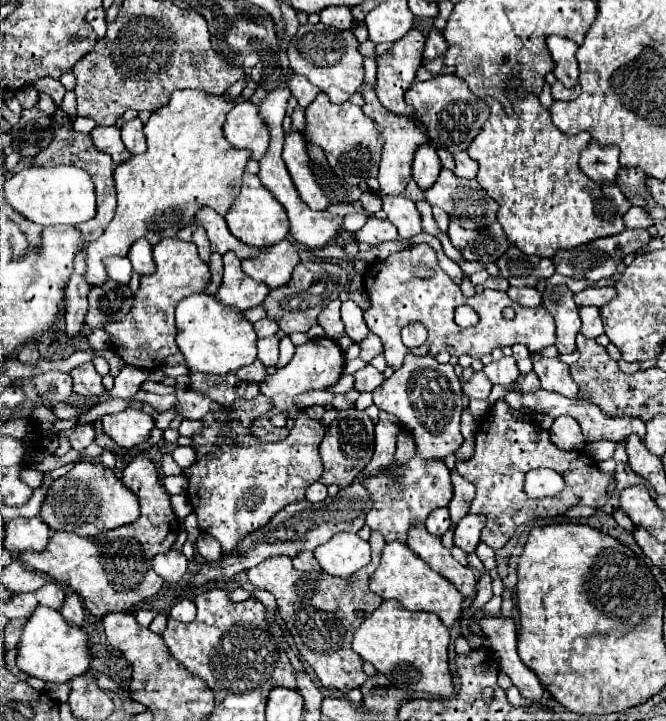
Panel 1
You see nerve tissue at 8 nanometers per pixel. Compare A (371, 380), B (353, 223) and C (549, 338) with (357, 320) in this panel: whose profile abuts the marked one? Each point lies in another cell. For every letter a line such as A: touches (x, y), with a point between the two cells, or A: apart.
A: apart
B: apart
C: touches (365, 322)

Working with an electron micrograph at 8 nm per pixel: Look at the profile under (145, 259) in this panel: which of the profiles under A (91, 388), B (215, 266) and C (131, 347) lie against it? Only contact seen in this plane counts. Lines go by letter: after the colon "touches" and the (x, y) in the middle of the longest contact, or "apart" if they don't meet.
A: apart
B: apart
C: touches (153, 262)

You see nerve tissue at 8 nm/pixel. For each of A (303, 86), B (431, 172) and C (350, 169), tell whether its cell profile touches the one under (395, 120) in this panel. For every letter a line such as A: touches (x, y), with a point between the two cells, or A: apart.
A: apart
B: touches (413, 158)
C: touches (378, 138)

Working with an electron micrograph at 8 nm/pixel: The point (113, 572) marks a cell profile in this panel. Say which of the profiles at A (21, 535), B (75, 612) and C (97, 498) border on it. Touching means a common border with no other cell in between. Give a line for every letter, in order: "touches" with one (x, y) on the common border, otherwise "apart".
A: touches (36, 550)
B: touches (80, 599)
C: touches (138, 505)

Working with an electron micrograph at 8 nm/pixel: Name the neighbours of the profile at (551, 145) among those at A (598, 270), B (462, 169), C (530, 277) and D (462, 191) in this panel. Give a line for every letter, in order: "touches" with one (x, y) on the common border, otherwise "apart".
A: touches (586, 243)
B: touches (475, 162)
C: touches (527, 253)
D: touches (489, 196)

